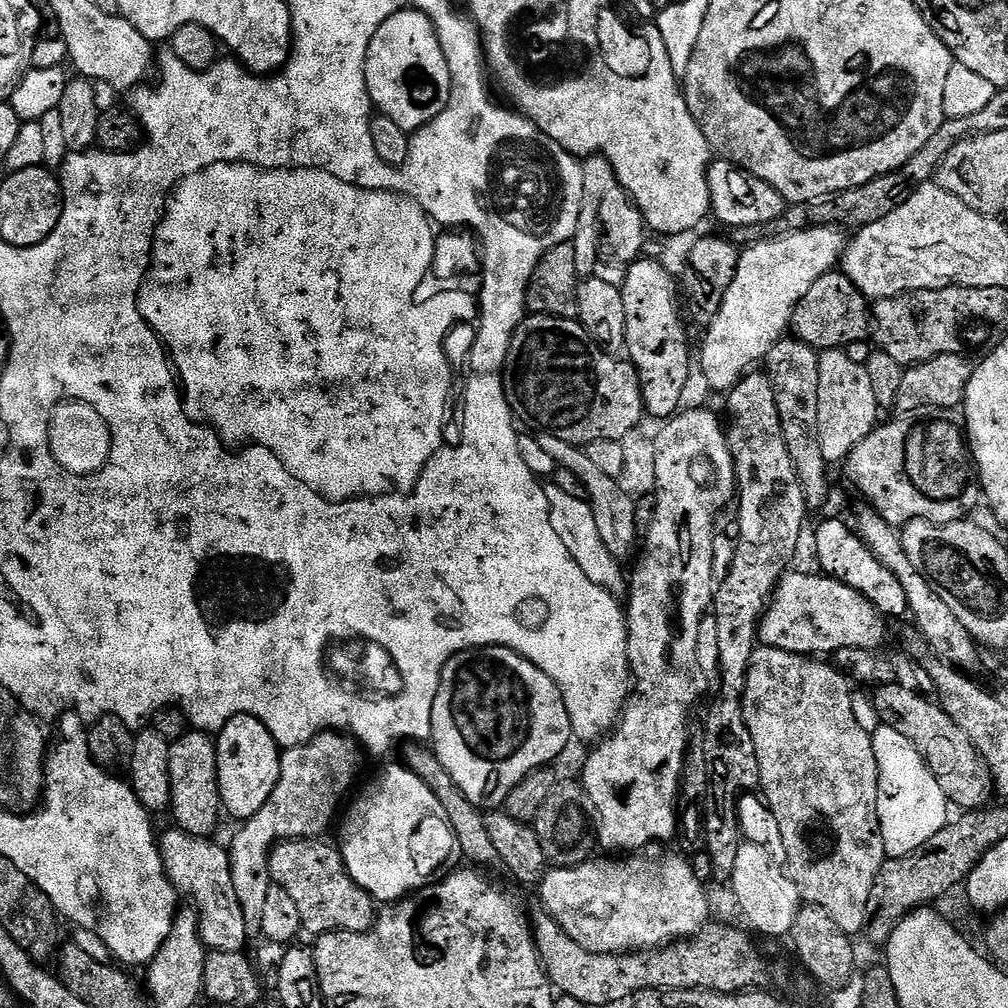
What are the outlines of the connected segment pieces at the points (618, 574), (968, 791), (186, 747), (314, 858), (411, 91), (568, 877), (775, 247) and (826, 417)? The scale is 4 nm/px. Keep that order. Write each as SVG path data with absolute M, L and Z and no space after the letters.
M555 482L544 484L546 502L550 506L550 526L554 526L554 531L558 533L558 538L562 538L566 550L570 550L570 558L582 566L582 572L590 582L596 586L602 586L607 592L620 594L626 588L625 565L610 554L606 548L606 542L602 542L602 534L594 522L594 510L585 498L573 498L570 494L560 490Z
M900 682L881 684L873 691L876 693L872 696L872 708L876 711L877 718L880 719L879 723L883 727L898 730L898 734L905 736L910 741L910 746L918 750L918 754L926 762L928 769L935 774L938 786L942 786L942 794L946 794L949 805L956 807L957 804L960 810L983 809L987 805L984 803L994 796L994 785L990 770L978 754L978 750L970 742L970 738L966 738L962 726L958 726L958 722L954 722L954 718L950 718L950 714L946 714L946 710L942 710L935 699L927 700L926 697L919 696L918 693L911 692L902 685L903 683Z
M189 730L168 745L170 750L170 784L175 827L191 836L211 837L222 817L220 787L218 786L218 754L215 739L209 733Z
M320 838L280 841L268 855L272 883L294 898L305 933L317 937L327 932L369 932L378 919L377 901L350 878L339 847L324 842Z
M409 6L378 26L366 54L366 82L373 105L409 134L448 108L452 97L450 66L427 14Z
M632 854L627 858L596 859L590 858L573 868L552 868L544 873L538 885L543 911L552 916L578 946L602 954L642 952L696 936L709 923L704 884L686 857L660 856L657 860L647 860L644 854Z
M821 224L818 228L798 230L794 234L749 244L741 251L734 282L730 282L730 290L726 290L726 298L722 298L718 314L707 325L704 345L698 348L699 371L700 368L704 371L705 382L714 391L727 393L749 369L763 361L768 351L789 331L794 310L798 302L806 298L810 286L814 286L822 274L833 271L841 263L845 247L846 236L839 227Z
M830 348L820 352L818 362L818 438L822 442L822 458L826 458L829 465L847 461L848 455L878 426L876 415L882 412L879 402L874 398L874 390L870 387L870 377L866 375L863 363L852 356L847 356L847 351L839 348Z

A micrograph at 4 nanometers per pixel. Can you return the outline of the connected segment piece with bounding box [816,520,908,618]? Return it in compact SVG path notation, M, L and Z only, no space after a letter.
M824 520L816 528L816 560L820 563L819 571L831 576L833 580L850 586L855 592L866 597L877 613L888 616L908 616L908 603L898 578L874 558L871 550L864 545L851 527L840 520Z

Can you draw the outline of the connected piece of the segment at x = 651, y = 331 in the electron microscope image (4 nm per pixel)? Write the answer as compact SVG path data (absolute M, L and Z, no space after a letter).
M641 258L631 261L627 265L628 273L624 276L624 284L619 285L622 294L622 306L626 309L626 342L624 348L628 352L627 359L636 367L640 375L642 386L642 398L644 410L649 417L657 416L660 422L681 411L684 400L684 391L688 388L688 375L694 372L694 348L688 345L688 328L680 317L680 304L682 308L682 296L678 291L678 280L668 273L664 264L656 260Z

